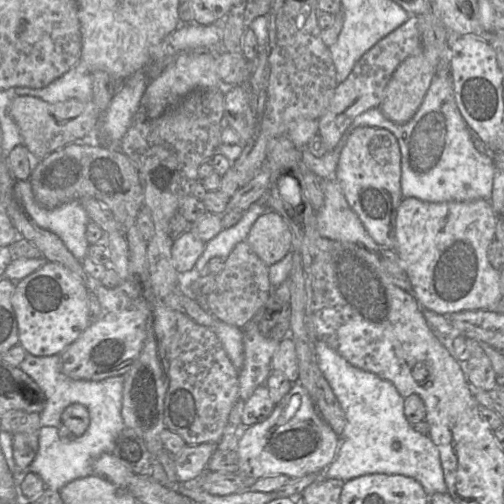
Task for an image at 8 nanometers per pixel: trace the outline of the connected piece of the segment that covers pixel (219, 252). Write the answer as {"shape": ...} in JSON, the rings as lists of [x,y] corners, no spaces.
{"shape":[[[260,200],[253,203],[234,226],[223,228],[214,238],[206,243],[202,255],[195,264],[192,275],[206,272],[207,263],[211,258],[227,258],[239,242],[247,239],[253,223],[269,209],[266,205],[260,205]]]}

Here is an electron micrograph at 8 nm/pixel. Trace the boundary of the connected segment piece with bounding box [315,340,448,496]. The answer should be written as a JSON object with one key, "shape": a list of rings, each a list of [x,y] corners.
{"shape":[[[321,340],[315,341],[315,351],[319,369],[346,416],[336,457],[322,476],[347,481],[367,474],[399,474],[417,480],[428,496],[448,492],[439,450],[428,435],[412,428],[404,415],[404,398],[396,387],[372,372],[353,366]]]}

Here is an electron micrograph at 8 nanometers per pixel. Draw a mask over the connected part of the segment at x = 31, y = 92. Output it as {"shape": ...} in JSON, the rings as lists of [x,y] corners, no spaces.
{"shape":[[[77,63],[44,88],[17,87],[14,90],[17,96],[31,96],[54,104],[69,99],[92,101],[92,84],[93,74],[83,64]]]}

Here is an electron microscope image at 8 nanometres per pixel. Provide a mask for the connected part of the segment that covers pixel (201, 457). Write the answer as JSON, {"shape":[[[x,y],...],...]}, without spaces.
{"shape":[[[208,442],[199,445],[185,445],[175,456],[175,472],[180,483],[200,477],[208,467],[208,459],[216,449],[216,444]]]}

